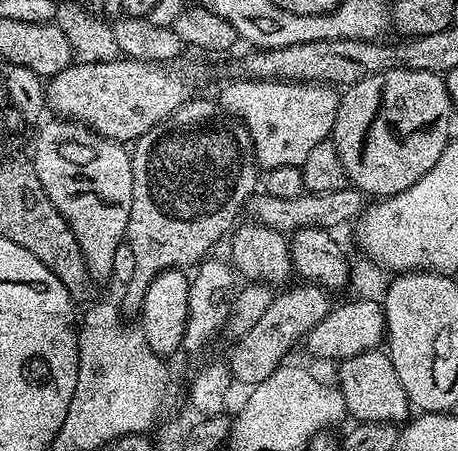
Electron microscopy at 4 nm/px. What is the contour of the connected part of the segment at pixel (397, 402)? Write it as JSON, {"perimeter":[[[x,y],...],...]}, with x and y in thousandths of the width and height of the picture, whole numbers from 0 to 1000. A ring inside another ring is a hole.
{"perimeter":[[[838,776],[795,778],[764,796],[742,798],[740,814],[745,814],[745,825],[738,827],[738,843],[734,840],[734,847],[749,871],[753,909],[769,927],[773,920],[773,931],[790,938],[856,938],[860,942],[876,942],[895,927],[897,896],[889,871],[880,863],[880,845],[871,845],[871,827],[862,827],[862,809],[854,809],[847,785]]]}

